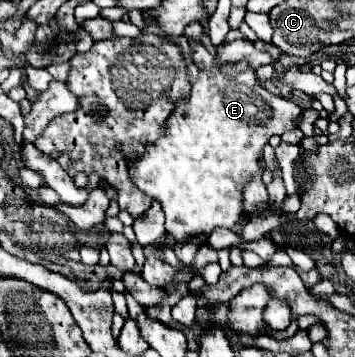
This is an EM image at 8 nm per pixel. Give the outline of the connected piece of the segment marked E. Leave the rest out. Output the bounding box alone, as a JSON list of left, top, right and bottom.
[131,38,303,240]

